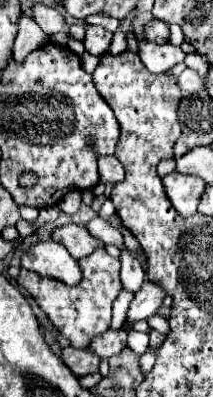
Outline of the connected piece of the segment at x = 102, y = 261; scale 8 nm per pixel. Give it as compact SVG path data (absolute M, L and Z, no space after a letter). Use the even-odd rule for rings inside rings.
M105 249L93 251L87 259L79 259L81 281L75 287L67 287L55 279L41 277L33 271L21 269L17 283L37 301L37 305L47 313L49 321L57 331L61 331L75 349L87 349L95 335L101 335L111 325L111 305L119 291L123 289L119 281L119 259L111 257Z

